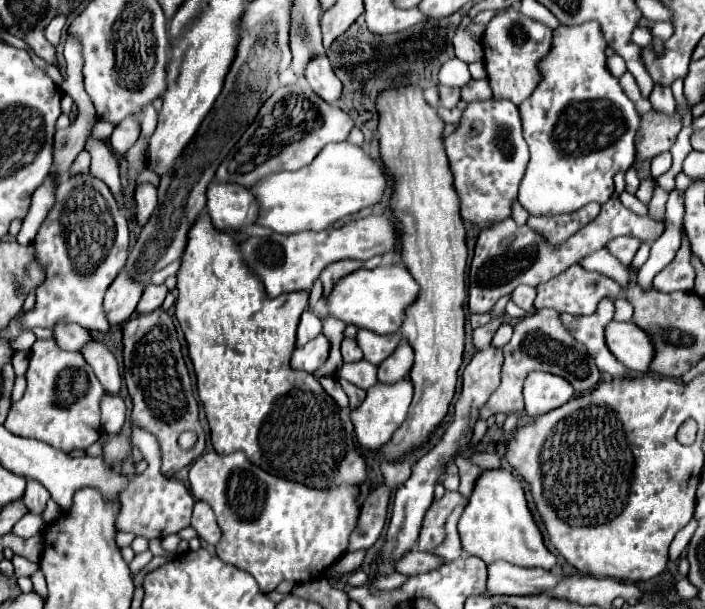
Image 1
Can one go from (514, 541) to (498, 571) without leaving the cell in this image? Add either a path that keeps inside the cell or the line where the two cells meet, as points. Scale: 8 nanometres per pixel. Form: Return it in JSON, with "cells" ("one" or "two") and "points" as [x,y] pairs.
{"cells":"two","points":[[487,564],[493,563],[494,561],[502,560],[507,561],[512,565],[517,565],[518,567],[540,568],[546,569],[546,571],[556,571]]}

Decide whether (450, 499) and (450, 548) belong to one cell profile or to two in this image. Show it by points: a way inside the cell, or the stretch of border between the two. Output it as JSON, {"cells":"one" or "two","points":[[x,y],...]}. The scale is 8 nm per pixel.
{"cells":"two","points":[[434,552],[434,549],[436,549],[436,547],[439,547],[445,539],[445,524],[447,518],[453,513],[453,510],[457,506],[465,506]]}

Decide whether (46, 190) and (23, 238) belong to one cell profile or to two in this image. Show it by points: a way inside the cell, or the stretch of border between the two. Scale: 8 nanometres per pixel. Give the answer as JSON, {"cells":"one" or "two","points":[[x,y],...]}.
{"cells":"one","points":[[36,214]]}

